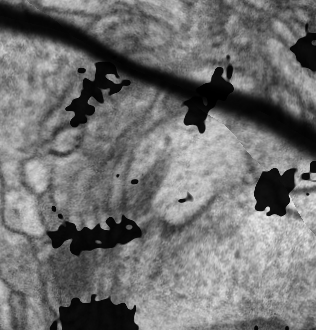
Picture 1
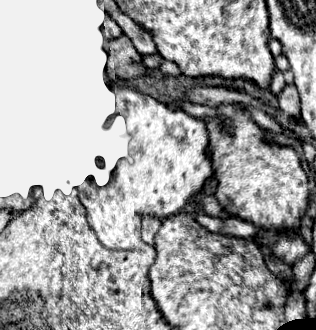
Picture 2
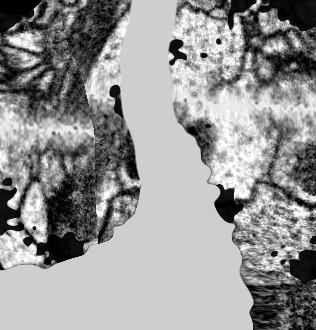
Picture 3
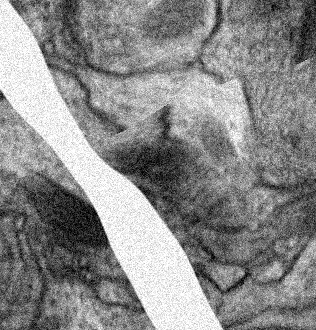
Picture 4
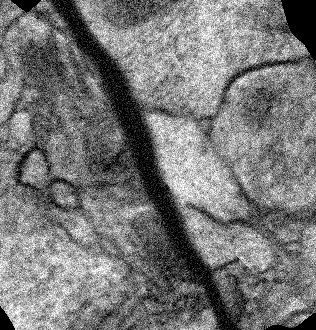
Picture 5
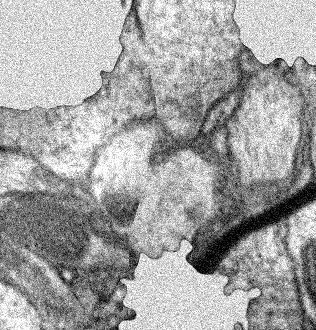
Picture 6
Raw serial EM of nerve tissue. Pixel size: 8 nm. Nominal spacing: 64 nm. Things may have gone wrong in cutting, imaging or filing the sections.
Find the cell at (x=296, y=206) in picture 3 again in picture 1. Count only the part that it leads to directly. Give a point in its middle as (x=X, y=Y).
(x=222, y=314)

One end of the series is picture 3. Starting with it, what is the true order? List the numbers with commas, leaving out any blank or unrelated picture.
3, 4, 5, 1, 2, 6

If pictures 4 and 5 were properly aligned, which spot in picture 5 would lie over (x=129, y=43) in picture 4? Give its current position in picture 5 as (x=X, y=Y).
(x=259, y=153)

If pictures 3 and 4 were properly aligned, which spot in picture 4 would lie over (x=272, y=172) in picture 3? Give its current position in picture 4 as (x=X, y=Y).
(x=190, y=59)

